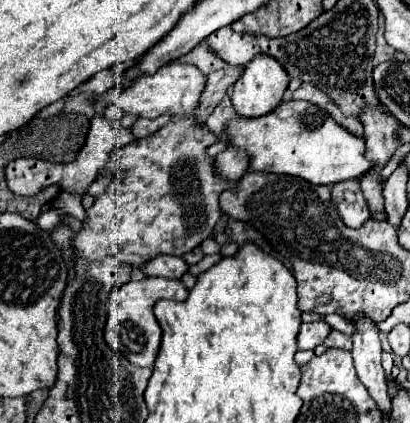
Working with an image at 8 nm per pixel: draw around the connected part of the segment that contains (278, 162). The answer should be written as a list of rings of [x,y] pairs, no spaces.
[[[289,100],[261,118],[235,118],[227,136],[231,146],[251,154],[251,170],[297,176],[313,186],[361,180],[371,170],[371,160],[365,158],[365,138],[351,134],[311,102]]]

